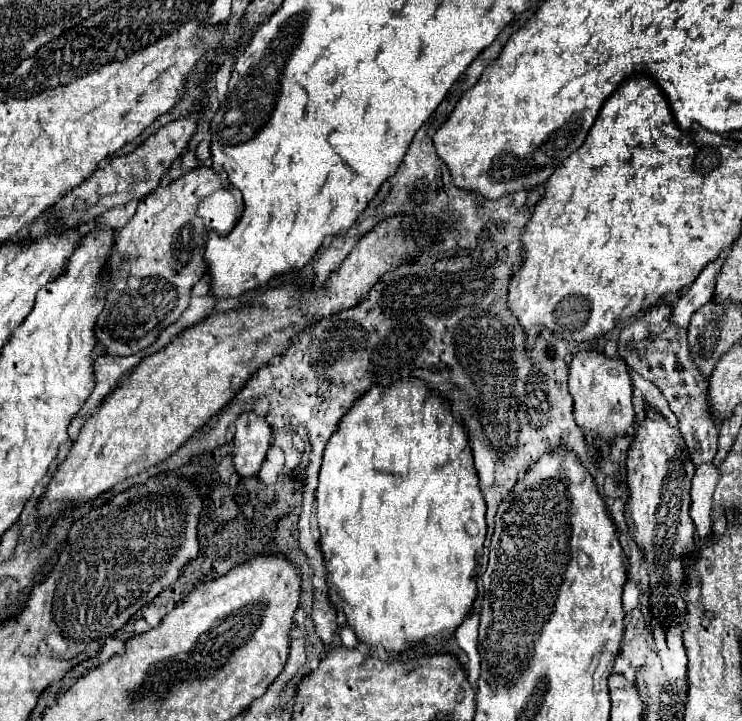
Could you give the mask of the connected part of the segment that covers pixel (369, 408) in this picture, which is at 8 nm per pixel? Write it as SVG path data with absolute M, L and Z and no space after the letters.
M407 379L407 381L397 381L383 389L371 387L355 403L355 407L341 419L339 429L329 439L329 445L325 447L325 455L323 455L319 487L317 487L317 519L319 519L319 531L321 531L319 545L325 557L331 605L343 611L347 619L345 621L347 627L351 627L357 639L365 643L367 647L377 649L377 645L383 645L387 653L401 653L409 645L425 641L429 637L449 639L455 633L455 629L467 619L467 615L473 611L473 603L477 599L477 569L479 559L483 555L487 533L485 501L479 489L473 455L471 455L469 441L463 427L451 417L445 401L435 391L425 387L421 381Z

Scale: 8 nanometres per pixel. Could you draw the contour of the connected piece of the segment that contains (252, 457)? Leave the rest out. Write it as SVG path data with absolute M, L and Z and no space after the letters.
M245 411L235 421L237 433L233 439L233 465L241 479L255 477L265 461L271 445L271 427L263 417Z

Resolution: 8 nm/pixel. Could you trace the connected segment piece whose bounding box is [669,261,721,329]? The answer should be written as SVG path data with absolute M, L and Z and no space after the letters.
M713 261L709 263L701 275L695 279L695 283L673 303L671 307L671 315L669 315L669 323L675 329L687 329L691 315L705 305L705 301L709 301L713 297L713 289L715 289L715 275L721 269L721 261Z

